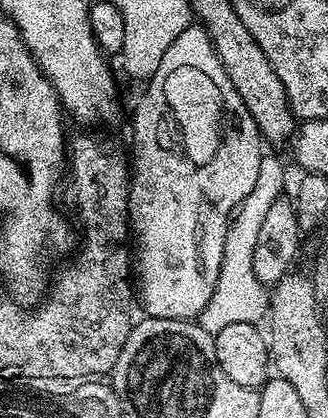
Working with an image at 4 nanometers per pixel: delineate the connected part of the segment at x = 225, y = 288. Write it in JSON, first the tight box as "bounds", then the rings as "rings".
{"bounds":[198,154,284,337],"rings":[[[261,154],[258,181],[228,220],[226,245],[218,281],[214,285],[214,293],[210,301],[198,316],[200,326],[206,328],[213,337],[222,329],[226,329],[226,325],[259,324],[268,314],[270,291],[265,283],[254,277],[254,244],[258,241],[258,228],[262,226],[270,205],[274,205],[274,201],[284,194],[283,165],[272,155]]]}

